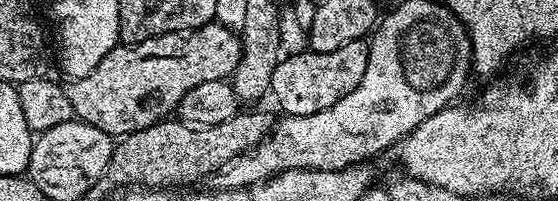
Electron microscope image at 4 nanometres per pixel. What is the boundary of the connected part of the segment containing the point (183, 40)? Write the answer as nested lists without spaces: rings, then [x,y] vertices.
[[[217,21],[195,31],[177,31],[143,43],[119,45],[92,73],[65,84],[68,102],[81,122],[111,137],[131,135],[161,123],[177,108],[188,89],[204,85],[204,81],[229,80],[240,63],[241,51],[241,38]]]

